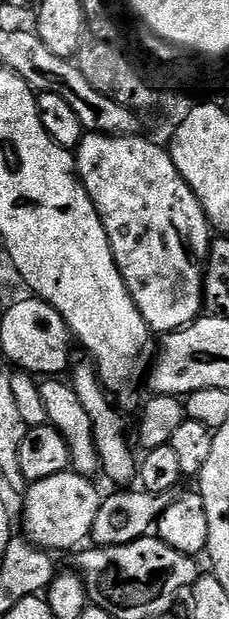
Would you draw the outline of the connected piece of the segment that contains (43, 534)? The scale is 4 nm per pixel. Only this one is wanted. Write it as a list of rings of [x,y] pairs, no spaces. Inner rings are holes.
[[[69,469],[39,482],[29,483],[21,499],[25,537],[47,552],[73,551],[81,547],[90,538],[93,521],[104,499],[90,482],[93,481],[87,475],[76,474],[73,469]]]

